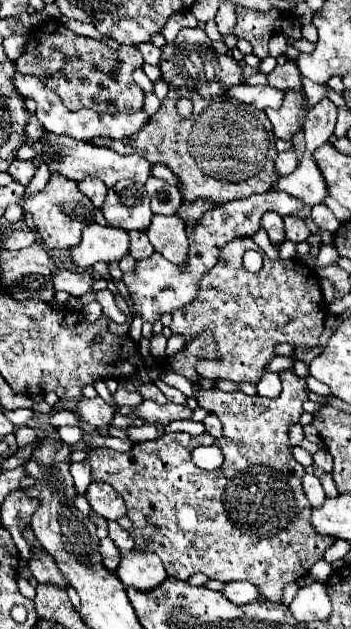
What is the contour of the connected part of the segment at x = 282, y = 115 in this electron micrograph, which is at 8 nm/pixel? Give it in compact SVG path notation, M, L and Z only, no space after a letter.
M288 90L284 96L284 104L278 110L264 110L268 120L272 122L276 138L282 140L292 140L292 136L298 132L298 128L304 122L302 116L302 94Z

